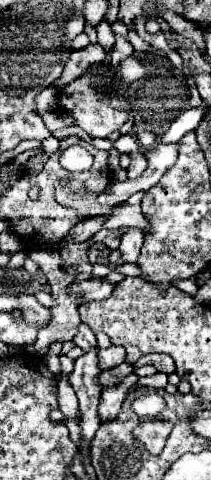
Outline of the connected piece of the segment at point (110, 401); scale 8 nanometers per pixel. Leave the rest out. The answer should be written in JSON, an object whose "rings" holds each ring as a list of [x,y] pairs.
{"rings":[[[135,372],[125,376],[117,386],[109,386],[103,388],[101,392],[101,402],[99,402],[99,418],[101,422],[109,422],[113,420],[113,416],[117,416],[117,412],[121,410],[121,402],[127,398],[129,390],[137,384],[139,376]]]}

